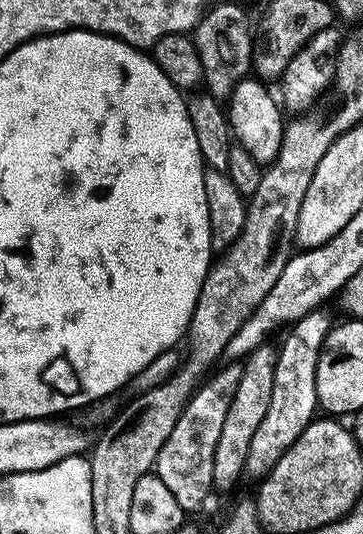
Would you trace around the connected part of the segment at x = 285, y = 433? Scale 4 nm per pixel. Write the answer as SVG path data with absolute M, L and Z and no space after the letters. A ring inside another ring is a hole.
M317 309L302 316L300 320L287 328L288 336L284 344L279 344L276 352L276 368L274 369L274 393L270 393L270 405L266 408L266 417L262 417L262 425L254 432L250 441L250 450L246 452L244 474L250 480L259 481L271 473L274 465L298 441L300 434L313 422L318 411L316 402L316 370L318 357L328 336L330 320Z

